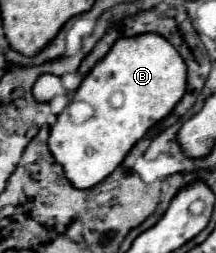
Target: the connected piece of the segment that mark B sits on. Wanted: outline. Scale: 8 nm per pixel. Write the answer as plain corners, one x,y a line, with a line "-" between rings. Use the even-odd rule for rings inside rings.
141,33
133,37
121,37
117,39
107,55
83,77
79,89
73,93
73,101
87,101
93,105
93,117
85,123
73,123
67,115
67,111
57,115
55,125
49,133
49,149
55,157
55,161
63,167
65,177
77,187
77,189
91,189
99,181
103,181
107,175
111,175
117,165
125,159
125,155
131,151
131,147
163,117
167,117
173,107
181,101
187,87
187,67
183,65
183,59
179,57
177,49
157,33

